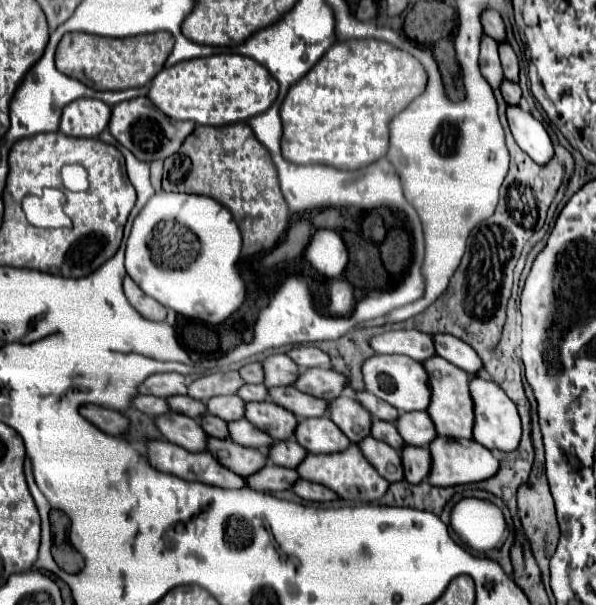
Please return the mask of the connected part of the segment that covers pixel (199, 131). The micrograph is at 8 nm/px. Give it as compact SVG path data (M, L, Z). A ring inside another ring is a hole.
M248 123L196 127L180 151L164 161L162 189L208 195L228 207L242 231L244 255L272 249L288 227L288 203L282 197L276 167Z

